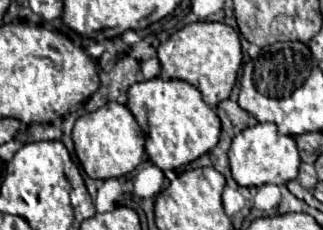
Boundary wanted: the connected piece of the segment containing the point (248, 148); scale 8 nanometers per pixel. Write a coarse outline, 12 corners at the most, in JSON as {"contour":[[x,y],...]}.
{"contour":[[274,123],[232,139],[232,177],[242,187],[286,185],[300,157]]}

